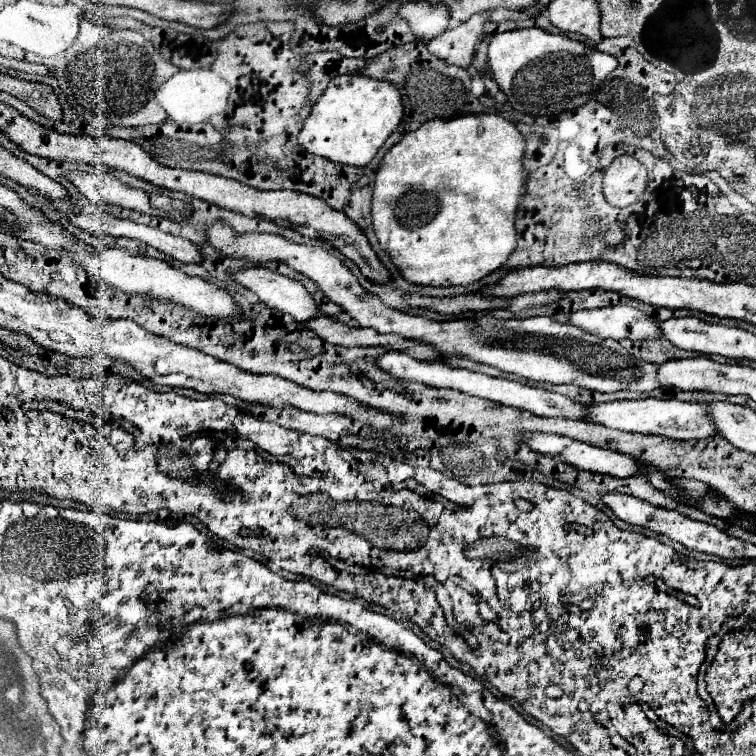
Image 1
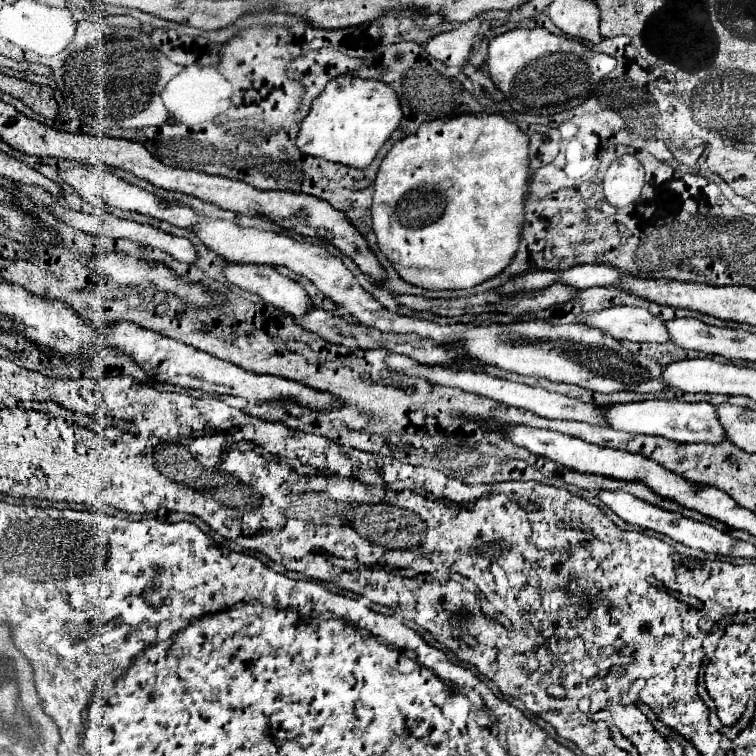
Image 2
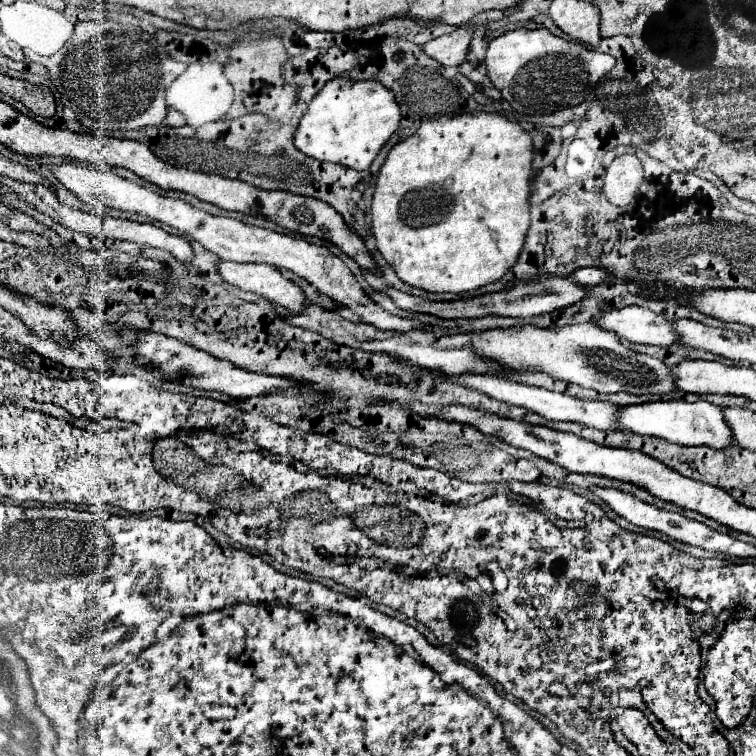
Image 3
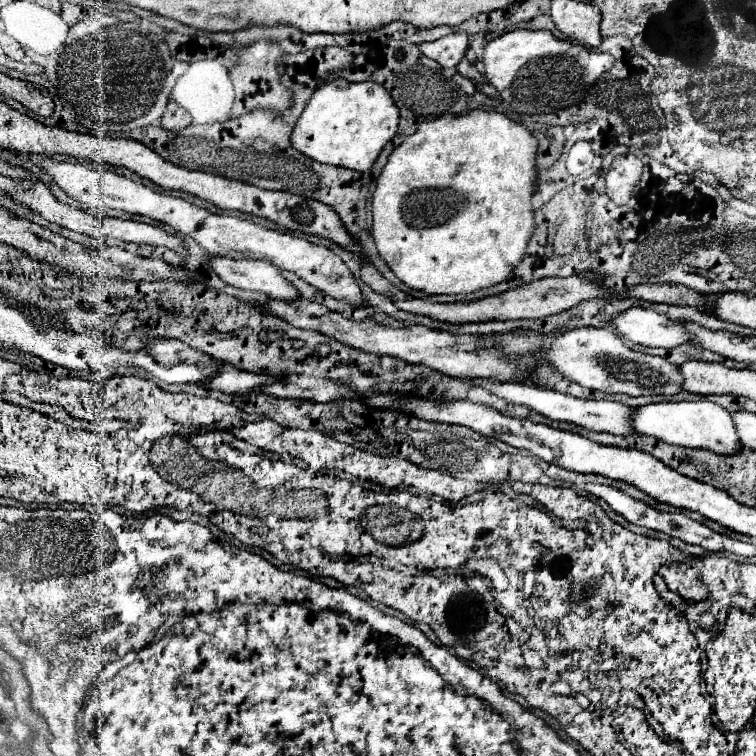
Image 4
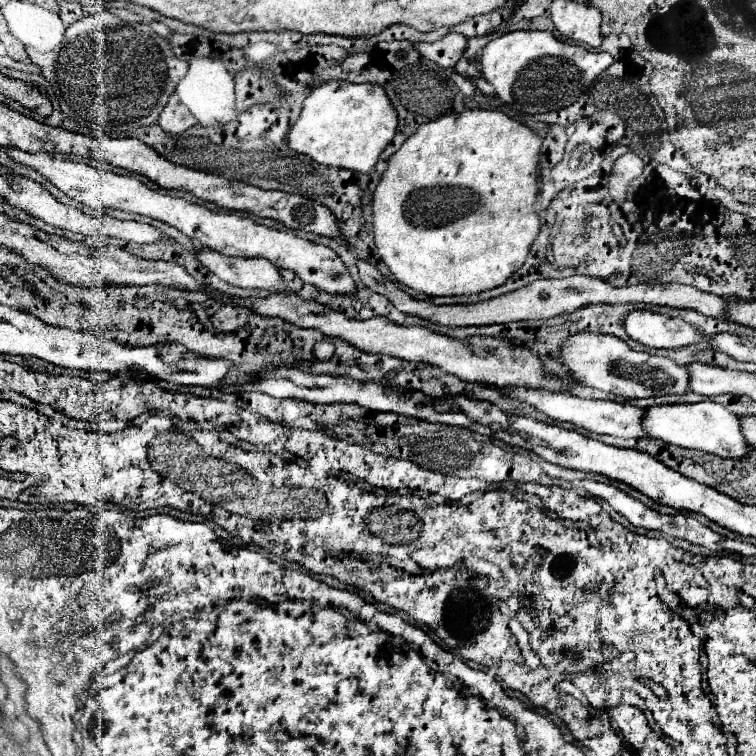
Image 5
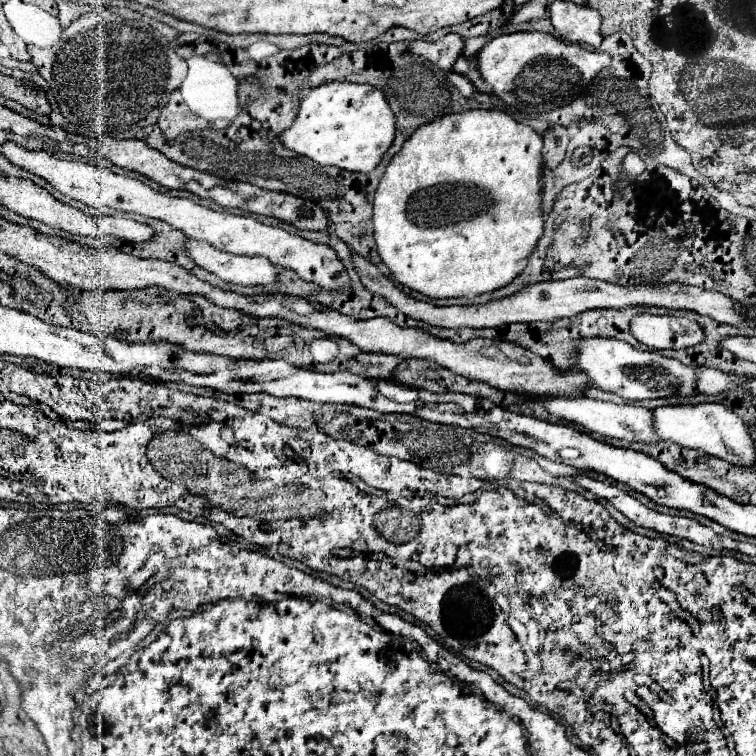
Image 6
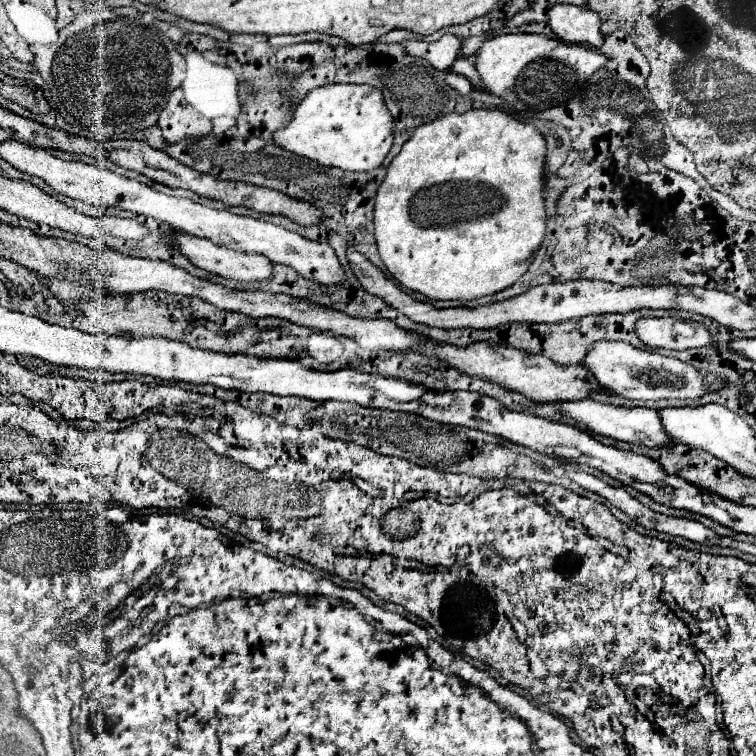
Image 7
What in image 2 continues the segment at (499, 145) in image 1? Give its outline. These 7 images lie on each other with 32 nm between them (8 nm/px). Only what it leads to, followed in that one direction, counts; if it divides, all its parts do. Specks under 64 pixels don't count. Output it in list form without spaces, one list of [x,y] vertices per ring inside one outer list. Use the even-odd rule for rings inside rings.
[[[464,114],[464,116],[456,116],[456,118],[436,118],[436,120],[430,120],[430,122],[424,122],[418,128],[418,132],[408,134],[406,138],[396,142],[380,164],[376,184],[374,184],[374,200],[372,200],[372,222],[374,222],[372,230],[378,238],[378,246],[388,256],[388,260],[394,264],[400,278],[414,284],[414,286],[432,288],[432,290],[472,288],[472,286],[496,276],[498,272],[502,272],[508,266],[508,262],[512,260],[512,256],[516,254],[518,238],[520,238],[520,224],[524,222],[522,202],[528,194],[528,178],[530,178],[530,174],[528,174],[528,136],[516,124],[508,122],[500,114]],[[440,196],[444,198],[442,214],[440,214],[440,210],[430,210],[426,206],[428,200],[440,200]],[[412,208],[418,208],[420,218],[408,216],[408,210],[412,210]]]

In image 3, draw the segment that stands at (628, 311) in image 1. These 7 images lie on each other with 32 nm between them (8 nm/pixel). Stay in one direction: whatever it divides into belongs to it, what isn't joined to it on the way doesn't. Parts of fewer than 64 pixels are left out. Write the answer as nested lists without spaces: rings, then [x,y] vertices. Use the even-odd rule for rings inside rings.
[[[640,306],[608,310],[592,318],[592,322],[628,342],[654,346],[670,346],[676,342],[676,334],[672,332],[670,322],[664,320],[664,316],[658,316]]]

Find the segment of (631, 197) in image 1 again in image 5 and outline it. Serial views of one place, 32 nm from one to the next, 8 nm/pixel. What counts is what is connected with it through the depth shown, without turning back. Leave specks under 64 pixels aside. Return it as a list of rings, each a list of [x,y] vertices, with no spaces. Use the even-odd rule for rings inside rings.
[[[628,152],[614,162],[612,172],[608,174],[608,190],[614,202],[626,200],[628,188],[642,174],[642,170],[644,170],[644,162],[634,152]]]

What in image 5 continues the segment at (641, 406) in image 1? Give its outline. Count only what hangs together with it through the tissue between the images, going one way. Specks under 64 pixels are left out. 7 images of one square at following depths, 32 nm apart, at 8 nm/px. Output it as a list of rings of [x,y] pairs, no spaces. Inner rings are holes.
[[[710,400],[698,404],[658,404],[644,410],[642,428],[648,436],[658,438],[666,444],[696,448],[724,458],[744,458],[748,454],[748,444],[740,434],[740,424],[734,414],[730,414],[722,404],[714,404]]]

